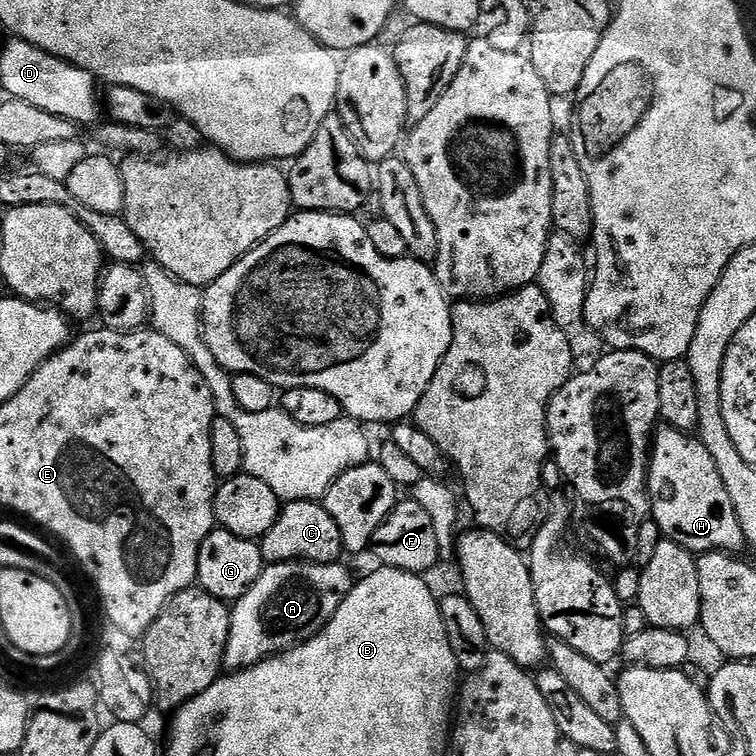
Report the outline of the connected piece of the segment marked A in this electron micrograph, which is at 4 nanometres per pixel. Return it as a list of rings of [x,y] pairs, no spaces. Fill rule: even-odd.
[[[309,560],[267,565],[258,582],[254,582],[254,586],[250,586],[250,590],[231,605],[225,669],[249,668],[317,636],[332,621],[338,606],[342,606],[346,594],[350,594],[352,589],[354,576],[342,565],[340,562],[312,564]]]

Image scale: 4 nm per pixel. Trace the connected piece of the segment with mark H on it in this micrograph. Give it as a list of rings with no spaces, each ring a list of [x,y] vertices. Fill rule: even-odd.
[[[667,426],[657,427],[648,457],[648,498],[651,519],[660,527],[663,539],[678,542],[678,546],[693,554],[706,552],[740,554],[745,551],[744,531],[738,522],[734,502],[730,502],[726,482],[722,482],[722,474],[718,474],[718,466],[714,466],[710,450],[706,450],[706,446],[702,446],[702,442],[695,435],[679,432]]]

